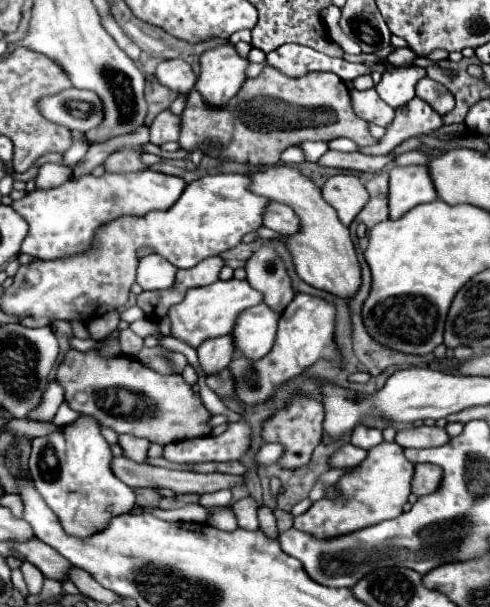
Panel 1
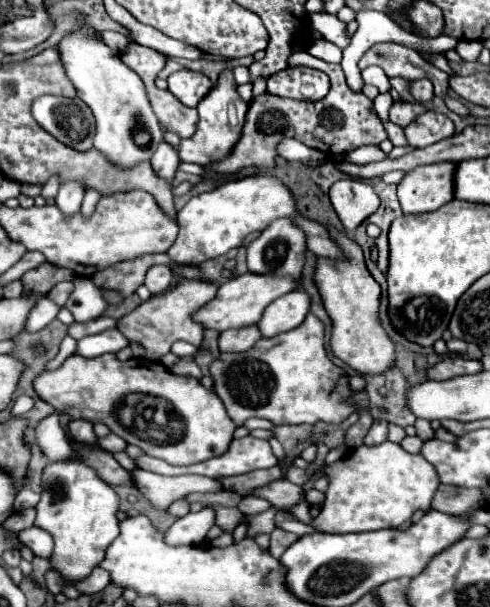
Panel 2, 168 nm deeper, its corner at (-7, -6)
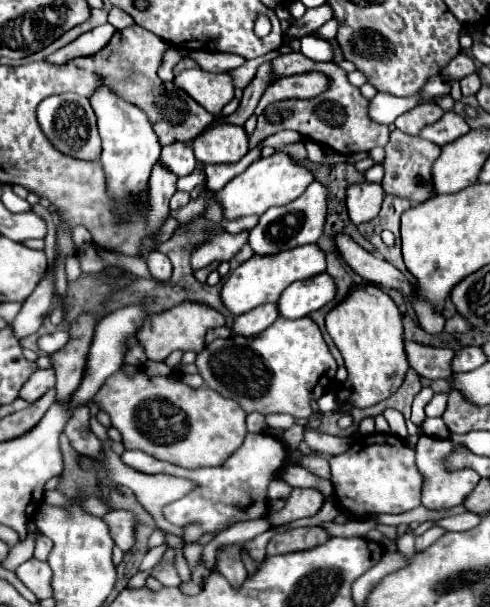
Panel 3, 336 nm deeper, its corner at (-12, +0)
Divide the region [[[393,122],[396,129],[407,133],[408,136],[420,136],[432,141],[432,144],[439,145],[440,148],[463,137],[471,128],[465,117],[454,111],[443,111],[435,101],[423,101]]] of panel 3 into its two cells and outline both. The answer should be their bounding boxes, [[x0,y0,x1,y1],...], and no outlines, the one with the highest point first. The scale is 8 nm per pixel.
[[393,101,445,136],[419,111,470,147]]

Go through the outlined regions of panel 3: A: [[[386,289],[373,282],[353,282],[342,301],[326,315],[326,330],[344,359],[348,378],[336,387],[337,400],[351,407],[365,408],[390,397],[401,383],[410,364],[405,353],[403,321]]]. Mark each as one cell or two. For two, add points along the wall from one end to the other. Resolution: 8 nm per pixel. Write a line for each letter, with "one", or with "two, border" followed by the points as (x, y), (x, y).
A: one

